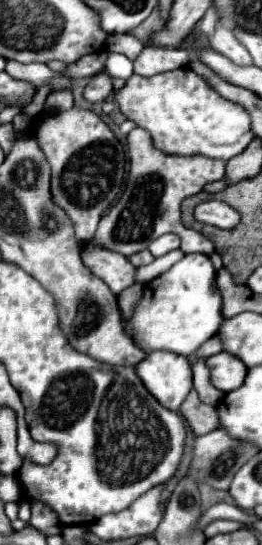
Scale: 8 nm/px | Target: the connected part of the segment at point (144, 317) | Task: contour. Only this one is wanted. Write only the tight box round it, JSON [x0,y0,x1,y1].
[122,254,224,356]

